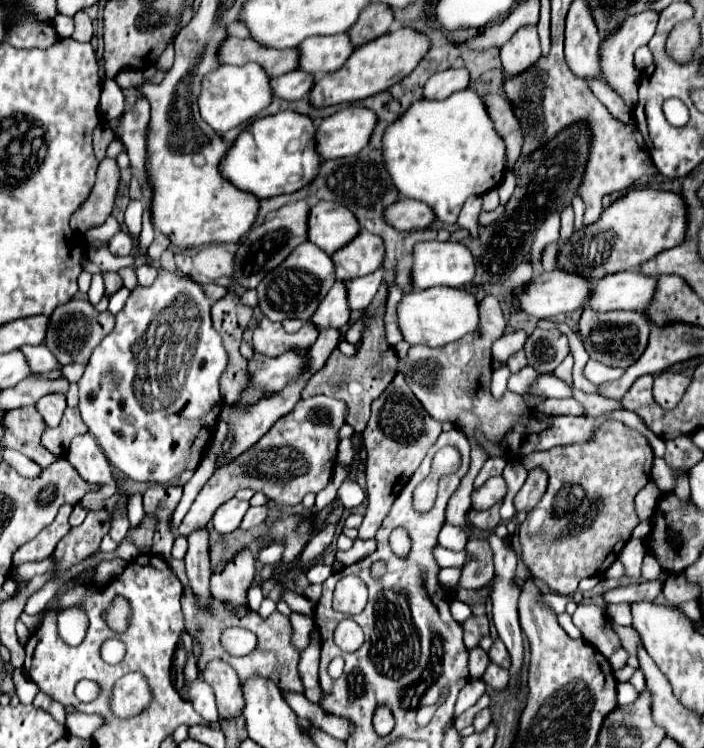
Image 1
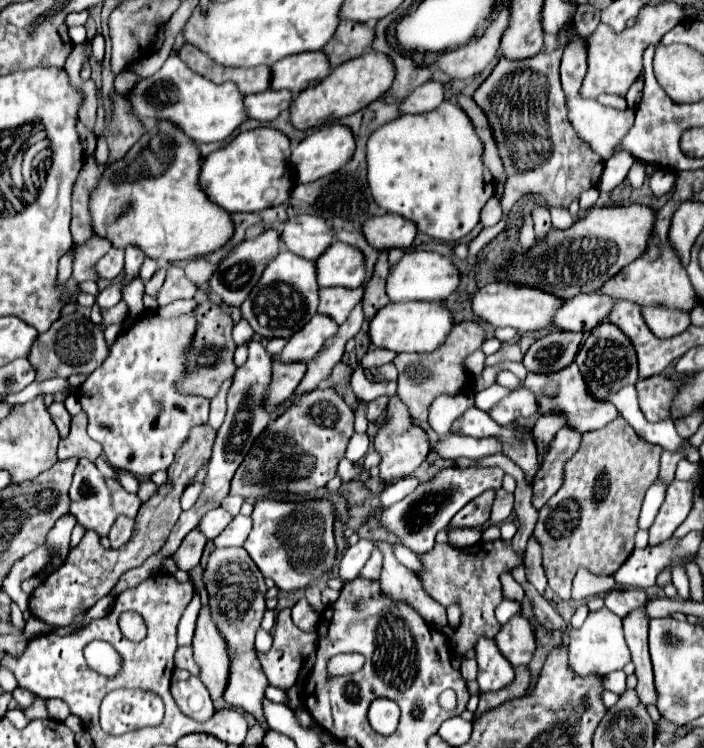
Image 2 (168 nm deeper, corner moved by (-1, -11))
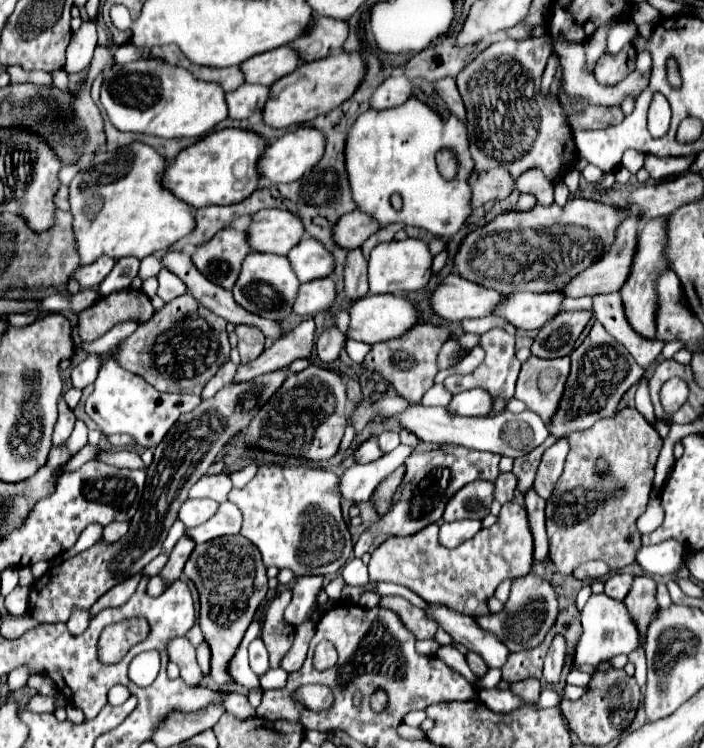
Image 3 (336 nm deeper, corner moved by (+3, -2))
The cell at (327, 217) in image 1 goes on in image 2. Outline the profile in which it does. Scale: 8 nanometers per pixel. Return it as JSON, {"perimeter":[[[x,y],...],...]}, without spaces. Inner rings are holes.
{"perimeter":[[[303,214],[289,218],[283,224],[281,244],[301,258],[317,260],[321,252],[333,244],[333,232],[329,230],[329,224],[319,216]]]}

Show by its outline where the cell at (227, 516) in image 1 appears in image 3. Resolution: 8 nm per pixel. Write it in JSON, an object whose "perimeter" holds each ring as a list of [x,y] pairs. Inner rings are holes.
{"perimeter":[[[187,499],[179,509],[179,519],[187,529],[191,529],[209,521],[213,513],[217,513],[217,507],[219,503],[215,503],[213,499]]]}

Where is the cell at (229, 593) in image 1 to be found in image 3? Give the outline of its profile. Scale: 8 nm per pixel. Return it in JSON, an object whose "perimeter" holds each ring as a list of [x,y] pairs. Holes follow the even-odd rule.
{"perimeter":[[[241,535],[213,539],[193,549],[185,565],[185,575],[197,585],[201,595],[199,625],[211,647],[211,677],[217,685],[233,685],[229,661],[235,657],[243,635],[267,593],[267,575],[261,553]]]}

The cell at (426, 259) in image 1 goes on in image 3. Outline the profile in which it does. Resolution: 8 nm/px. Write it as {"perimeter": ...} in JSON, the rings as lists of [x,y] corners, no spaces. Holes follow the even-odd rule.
{"perimeter":[[[421,239],[379,243],[369,257],[369,289],[371,293],[409,293],[423,289],[431,279],[433,255]]]}

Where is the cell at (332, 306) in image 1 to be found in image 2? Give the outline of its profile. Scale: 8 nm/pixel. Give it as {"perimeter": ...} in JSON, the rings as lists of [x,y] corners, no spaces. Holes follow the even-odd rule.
{"perimeter":[[[313,316],[313,320],[309,320],[309,324],[305,324],[305,328],[301,328],[301,332],[295,332],[287,346],[283,348],[281,354],[277,354],[275,360],[291,364],[291,362],[309,362],[317,356],[317,352],[321,350],[321,346],[325,344],[327,338],[331,338],[337,332],[337,324],[329,318],[329,316]]]}

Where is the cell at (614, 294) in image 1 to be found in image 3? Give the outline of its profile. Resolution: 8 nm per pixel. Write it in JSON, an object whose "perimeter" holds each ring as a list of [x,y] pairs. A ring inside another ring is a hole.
{"perimeter":[[[561,291],[553,293],[511,293],[499,303],[495,315],[507,319],[517,329],[537,331],[549,323],[563,305],[565,295]]]}

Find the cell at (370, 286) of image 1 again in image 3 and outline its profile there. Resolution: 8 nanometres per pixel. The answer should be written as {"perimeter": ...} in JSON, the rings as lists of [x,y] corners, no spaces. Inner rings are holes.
{"perimeter":[[[331,277],[303,283],[299,287],[295,315],[315,317],[317,313],[327,313],[333,307],[335,299],[337,299],[337,287]]]}

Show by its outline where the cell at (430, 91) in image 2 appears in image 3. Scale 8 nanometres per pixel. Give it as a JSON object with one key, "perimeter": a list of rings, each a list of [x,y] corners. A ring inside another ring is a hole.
{"perimeter":[[[391,75],[375,93],[371,99],[373,109],[391,109],[403,105],[407,99],[413,97],[413,83],[405,75]]]}

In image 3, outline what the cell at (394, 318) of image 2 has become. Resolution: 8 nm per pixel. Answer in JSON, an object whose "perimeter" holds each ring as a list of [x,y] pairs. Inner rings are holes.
{"perimeter":[[[365,295],[359,301],[351,305],[351,327],[349,337],[363,343],[381,343],[389,339],[403,337],[407,331],[411,331],[421,321],[421,311],[407,299],[399,295]]]}

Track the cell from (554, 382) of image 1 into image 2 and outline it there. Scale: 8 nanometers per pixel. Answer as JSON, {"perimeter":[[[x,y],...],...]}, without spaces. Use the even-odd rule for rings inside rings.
{"perimeter":[[[521,386],[517,392],[511,392],[501,402],[497,402],[491,410],[487,410],[487,414],[499,424],[511,424],[517,422],[519,418],[527,420],[537,414],[535,396]]]}

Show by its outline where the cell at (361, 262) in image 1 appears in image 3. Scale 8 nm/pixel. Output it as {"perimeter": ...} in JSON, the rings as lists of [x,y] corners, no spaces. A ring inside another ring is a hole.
{"perimeter":[[[307,235],[307,239],[301,239],[301,243],[293,247],[293,251],[289,251],[287,259],[293,265],[293,271],[297,271],[301,283],[329,277],[335,271],[335,257],[311,235]]]}

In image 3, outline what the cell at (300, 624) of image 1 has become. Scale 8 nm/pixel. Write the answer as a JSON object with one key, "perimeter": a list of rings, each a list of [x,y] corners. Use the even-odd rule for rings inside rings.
{"perimeter":[[[322,576],[299,577],[293,587],[293,599],[285,609],[285,621],[299,627],[311,621],[311,609],[315,605],[315,595],[323,588]]]}

